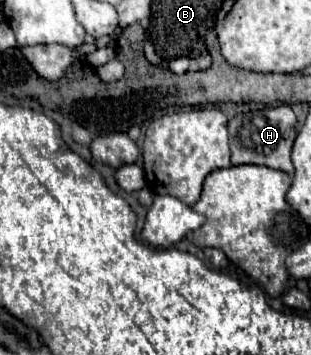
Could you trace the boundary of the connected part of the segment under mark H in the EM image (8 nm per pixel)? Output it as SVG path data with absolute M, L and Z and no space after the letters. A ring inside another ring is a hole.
M289 105L269 107L255 113L235 115L229 121L229 149L231 149L231 165L265 165L271 169L279 169L287 175L293 175L291 163L291 147L295 139L295 113Z

